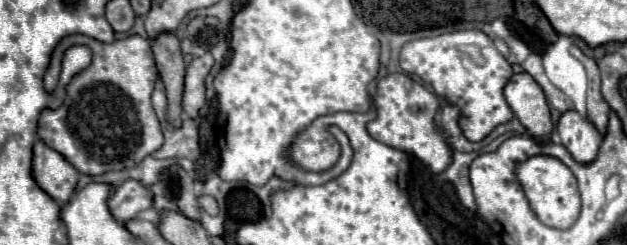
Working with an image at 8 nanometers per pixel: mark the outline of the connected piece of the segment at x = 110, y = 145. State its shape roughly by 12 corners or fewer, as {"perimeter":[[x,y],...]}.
{"perimeter":[[69,35],[89,45],[39,139],[91,177],[137,165],[163,143],[151,107],[151,43]]}

